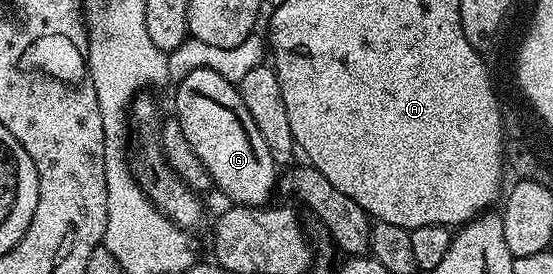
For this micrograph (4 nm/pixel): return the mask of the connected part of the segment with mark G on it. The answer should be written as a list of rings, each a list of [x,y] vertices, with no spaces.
[[[200,67],[175,83],[174,89],[174,116],[182,124],[182,132],[186,132],[186,140],[190,140],[190,148],[194,148],[198,160],[210,168],[213,187],[241,206],[265,205],[271,199],[268,197],[272,189],[277,189],[278,167],[246,104],[242,104],[239,85],[208,67]]]

